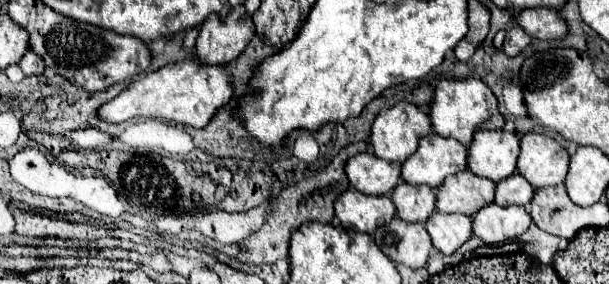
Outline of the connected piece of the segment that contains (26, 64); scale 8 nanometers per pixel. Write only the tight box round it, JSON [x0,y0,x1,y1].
[17,50,45,76]

